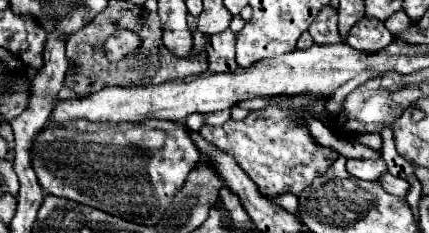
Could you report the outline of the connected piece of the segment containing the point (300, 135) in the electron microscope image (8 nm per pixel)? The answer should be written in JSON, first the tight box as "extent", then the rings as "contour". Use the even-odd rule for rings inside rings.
{"extent":[199,92,335,198],"contour":[[[309,92],[301,96],[273,96],[267,100],[265,108],[249,112],[241,122],[227,120],[221,128],[203,126],[199,134],[205,140],[215,142],[223,152],[229,152],[257,184],[261,196],[275,198],[285,192],[299,196],[335,160],[335,156],[329,158],[333,150],[319,146],[303,124],[305,118],[313,116],[313,106],[319,100],[321,96],[309,96]]]}

